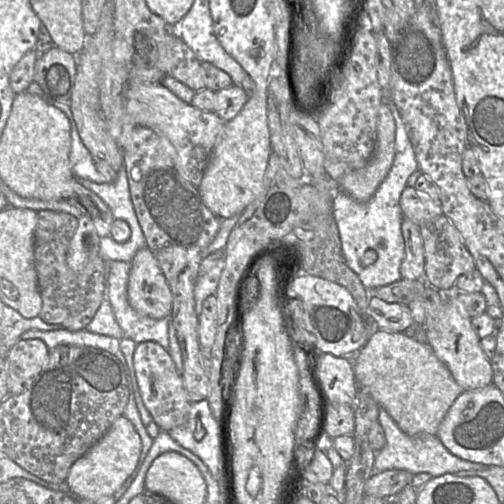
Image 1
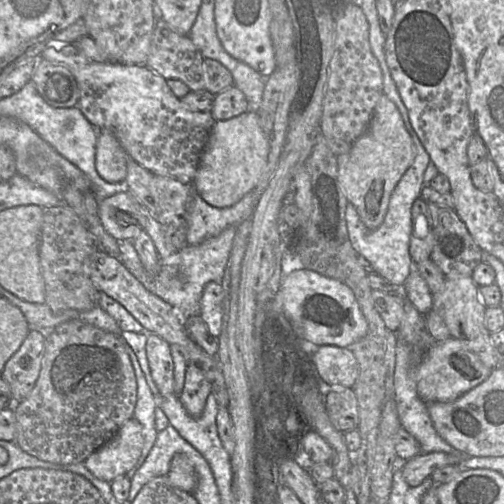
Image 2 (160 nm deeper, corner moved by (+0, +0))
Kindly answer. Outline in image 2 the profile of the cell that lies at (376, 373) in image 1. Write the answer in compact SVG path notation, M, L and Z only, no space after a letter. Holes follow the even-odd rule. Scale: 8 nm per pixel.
M448 338L435 342L424 354L424 359L414 369L417 393L426 404L453 402L483 383L493 369L486 367L460 340Z

